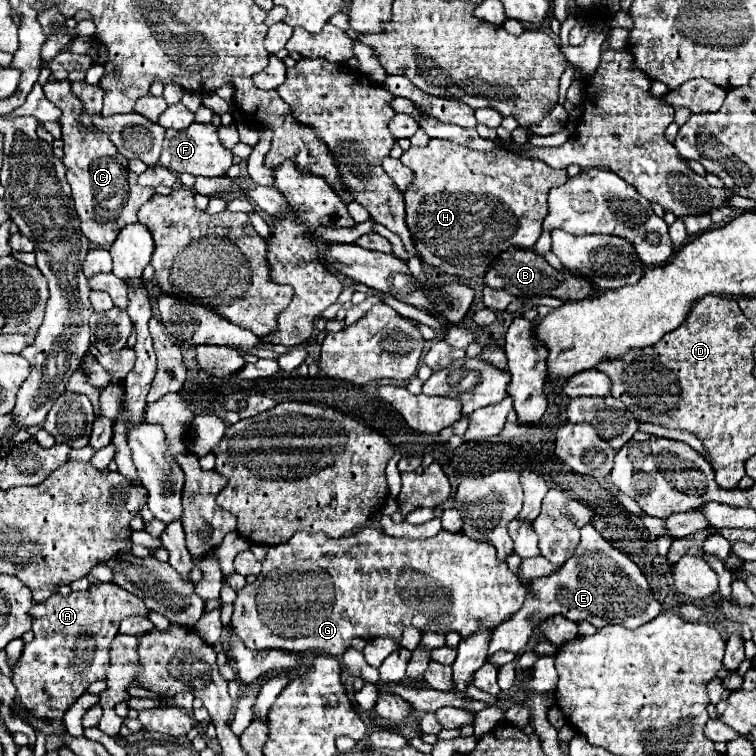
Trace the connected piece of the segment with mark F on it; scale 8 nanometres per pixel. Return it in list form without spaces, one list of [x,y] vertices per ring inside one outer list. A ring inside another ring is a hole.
[[[193,122],[191,126],[183,128],[183,130],[169,128],[165,132],[159,164],[175,174],[187,172],[187,174],[195,174],[195,176],[223,176],[231,168],[231,164],[233,164],[231,160],[233,160],[233,154],[231,154],[231,150],[221,146],[219,138],[217,138],[217,128],[213,124]]]

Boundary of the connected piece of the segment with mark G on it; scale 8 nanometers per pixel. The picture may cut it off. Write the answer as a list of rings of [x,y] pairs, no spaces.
[[[361,528],[341,538],[295,532],[285,544],[271,546],[257,580],[237,590],[231,624],[243,644],[253,650],[313,650],[339,658],[353,638],[387,636],[399,644],[403,630],[409,626],[423,632],[457,632],[467,638],[481,628],[499,626],[521,608],[525,596],[523,582],[509,570],[505,560],[497,558],[495,548],[487,542],[471,540],[461,532],[441,530],[435,538],[419,540],[389,536],[375,528]]]

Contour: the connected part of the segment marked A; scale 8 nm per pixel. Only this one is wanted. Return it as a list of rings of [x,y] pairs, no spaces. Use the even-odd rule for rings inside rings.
[[[99,582],[91,584],[85,592],[71,592],[69,596],[53,594],[45,602],[39,602],[31,608],[31,616],[35,620],[33,642],[25,644],[19,662],[11,668],[13,670],[13,684],[17,686],[17,706],[13,712],[21,716],[23,710],[29,710],[37,718],[63,718],[65,710],[87,690],[87,686],[95,680],[103,680],[109,668],[109,646],[111,640],[117,636],[119,624],[131,616],[149,616],[143,600],[135,594],[119,588],[113,582]]]

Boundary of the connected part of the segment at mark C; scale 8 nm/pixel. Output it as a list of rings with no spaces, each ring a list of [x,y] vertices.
[[[47,82],[43,90],[45,96],[63,112],[59,124],[63,128],[65,178],[73,190],[75,212],[81,220],[83,234],[97,246],[109,246],[123,226],[137,222],[139,208],[155,196],[155,190],[137,186],[137,174],[127,168],[127,158],[119,156],[109,138],[95,138],[95,132],[87,132],[83,128],[79,122],[81,102],[71,94],[71,82]]]

